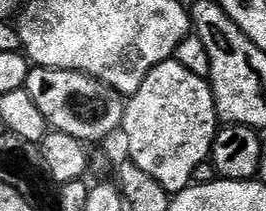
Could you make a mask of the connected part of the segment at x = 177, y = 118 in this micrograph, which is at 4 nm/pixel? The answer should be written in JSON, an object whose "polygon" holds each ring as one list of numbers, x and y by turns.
{"polygon":[[173,59,152,67,148,79,140,83,140,91,129,94,124,119,120,130,126,136,126,149,129,160,140,167,140,171,152,175,164,191,171,195,184,191,195,180,194,172,210,159,210,148,220,128,218,112,214,106,214,93,210,90,210,82,200,75,192,75,188,67,184,67]]}

